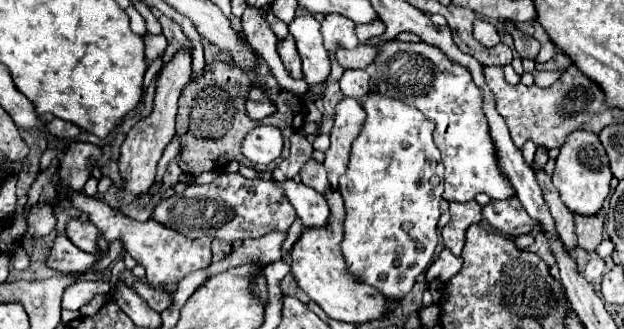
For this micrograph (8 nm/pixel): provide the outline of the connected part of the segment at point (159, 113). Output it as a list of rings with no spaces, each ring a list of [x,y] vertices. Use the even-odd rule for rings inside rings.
[[[181,48],[171,62],[165,64],[165,68],[161,68],[159,76],[157,76],[157,88],[155,88],[155,98],[153,98],[153,110],[149,116],[141,118],[127,134],[123,146],[121,146],[121,156],[119,156],[119,168],[121,168],[121,176],[125,180],[125,186],[119,190],[119,198],[123,204],[129,204],[133,198],[137,198],[139,194],[147,192],[153,182],[155,182],[155,174],[157,174],[157,162],[163,156],[165,146],[173,140],[175,136],[175,116],[177,116],[177,102],[181,96],[181,90],[189,84],[189,76],[191,76],[191,50],[189,48]]]

